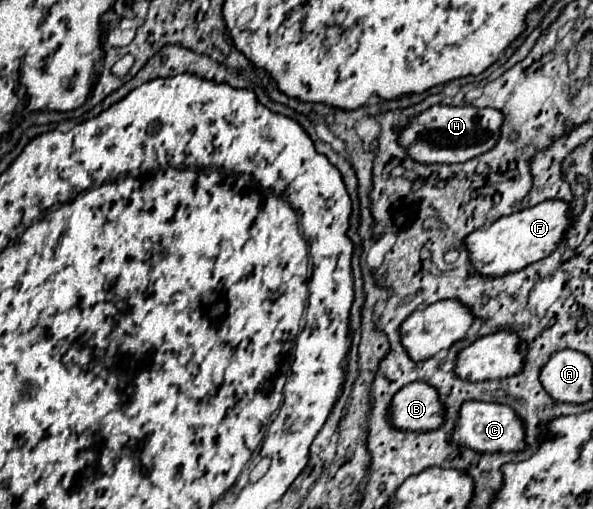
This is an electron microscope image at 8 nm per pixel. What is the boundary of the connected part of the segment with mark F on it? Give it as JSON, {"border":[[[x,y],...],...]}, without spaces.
{"border":[[[545,200],[531,208],[503,216],[485,228],[475,230],[465,238],[465,244],[469,248],[475,272],[487,276],[503,276],[509,272],[517,272],[541,258],[547,258],[559,246],[559,240],[567,236],[567,228],[573,226],[575,218],[571,216],[567,202]]]}

